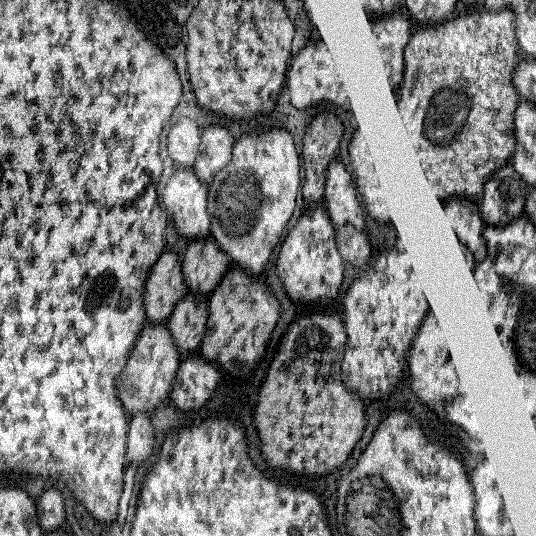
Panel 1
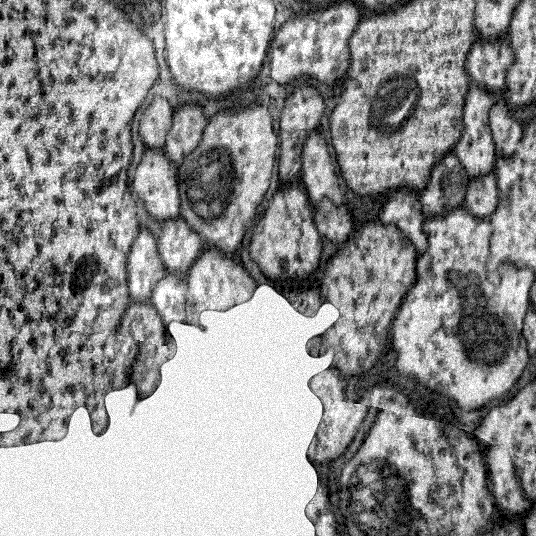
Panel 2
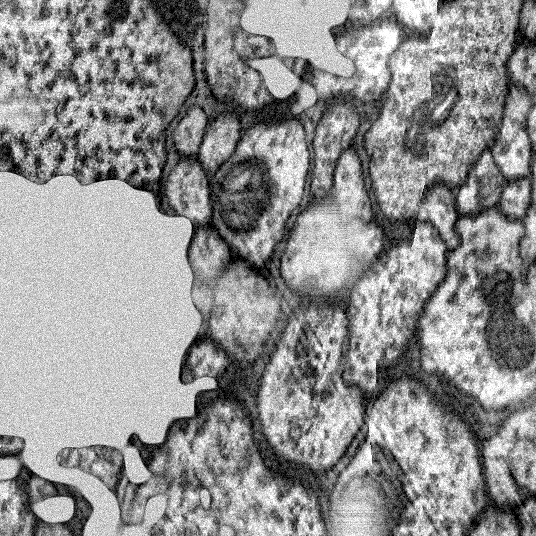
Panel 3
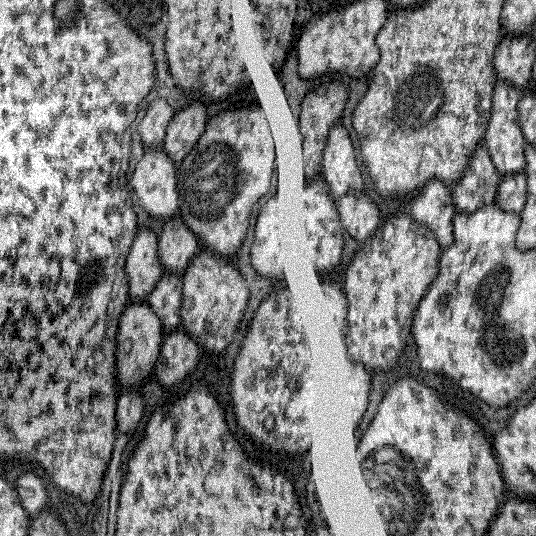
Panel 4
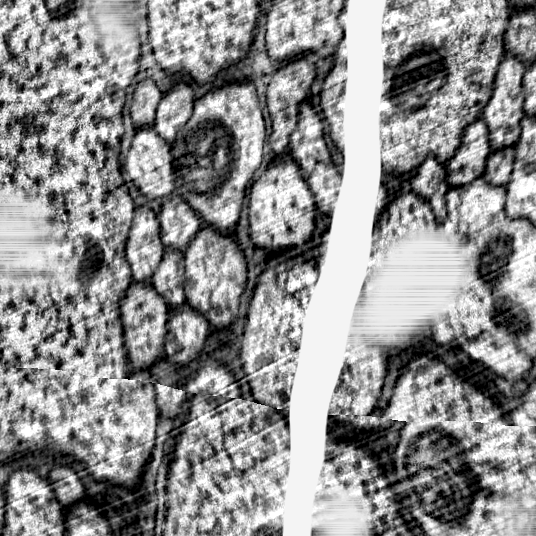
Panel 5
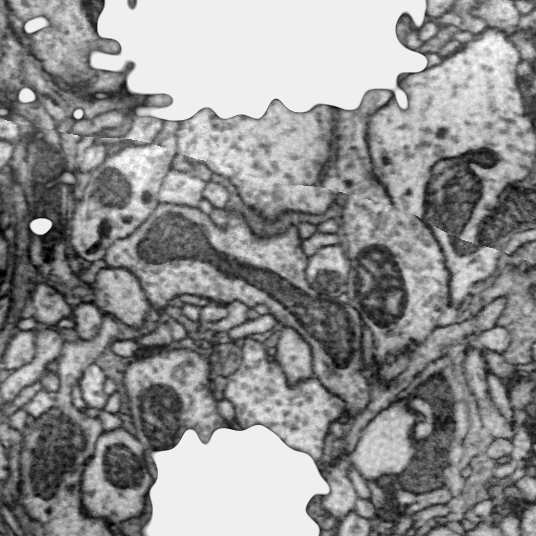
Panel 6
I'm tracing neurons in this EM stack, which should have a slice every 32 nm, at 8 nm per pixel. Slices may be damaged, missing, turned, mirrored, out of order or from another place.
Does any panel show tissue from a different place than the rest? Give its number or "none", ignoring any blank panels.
6

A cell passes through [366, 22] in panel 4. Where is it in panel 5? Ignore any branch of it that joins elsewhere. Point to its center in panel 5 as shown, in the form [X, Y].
[309, 19]

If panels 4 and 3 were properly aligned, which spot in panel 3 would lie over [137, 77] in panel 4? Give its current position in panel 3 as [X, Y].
[176, 81]

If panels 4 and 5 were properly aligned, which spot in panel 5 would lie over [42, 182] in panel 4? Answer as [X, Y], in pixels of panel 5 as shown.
[34, 174]

